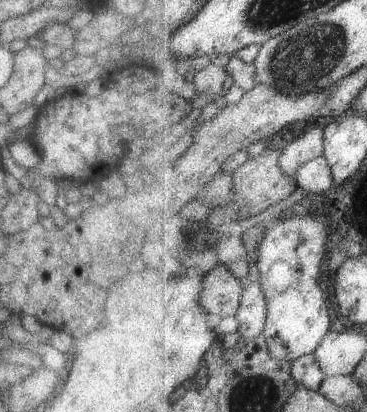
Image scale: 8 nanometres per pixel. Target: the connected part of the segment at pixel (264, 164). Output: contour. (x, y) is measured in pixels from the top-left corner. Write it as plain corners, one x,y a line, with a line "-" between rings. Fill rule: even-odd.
277,146
265,153
250,158
244,165
241,165
233,172
235,192
230,205
217,207
217,212
213,212
211,218
211,228
214,231
224,231
227,224
231,224
233,220
245,220
251,216
257,216
261,212
265,212
269,206
279,204
283,198
291,196
297,190
298,182
292,176
285,174
280,167
280,156
283,154
283,148

